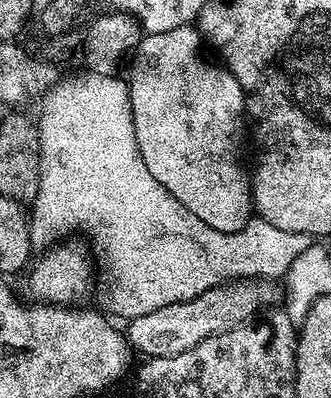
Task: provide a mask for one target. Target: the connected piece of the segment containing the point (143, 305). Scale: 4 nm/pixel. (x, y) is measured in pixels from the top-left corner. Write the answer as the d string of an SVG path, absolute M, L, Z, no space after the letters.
M89 71L82 73L81 77L72 77L69 81L58 82L45 95L44 106L40 109L40 121L38 119L40 176L38 178L38 188L34 194L36 206L32 209L33 219L31 218L33 246L51 246L57 240L55 237L59 233L66 232L67 229L81 229L82 232L89 233L92 236L93 243L104 252L104 265L108 268L108 305L118 316L124 317L123 319L131 319L138 315L150 315L150 311L158 311L158 307L170 307L170 303L189 301L198 295L202 295L202 291L210 291L210 287L226 285L228 282L237 279L260 279L260 276L283 278L289 267L294 263L294 259L298 259L298 255L302 255L302 251L306 251L306 247L310 244L309 234L284 231L282 227L276 227L274 223L263 219L249 220L248 224L239 233L223 233L206 223L202 223L202 219L198 219L198 215L186 211L186 207L182 207L182 203L178 203L178 199L174 199L174 195L170 195L170 191L166 191L162 187L162 183L158 183L158 179L154 179L154 175L150 175L150 171L140 154L138 139L134 131L132 100L128 94L127 80L116 75L104 76Z

